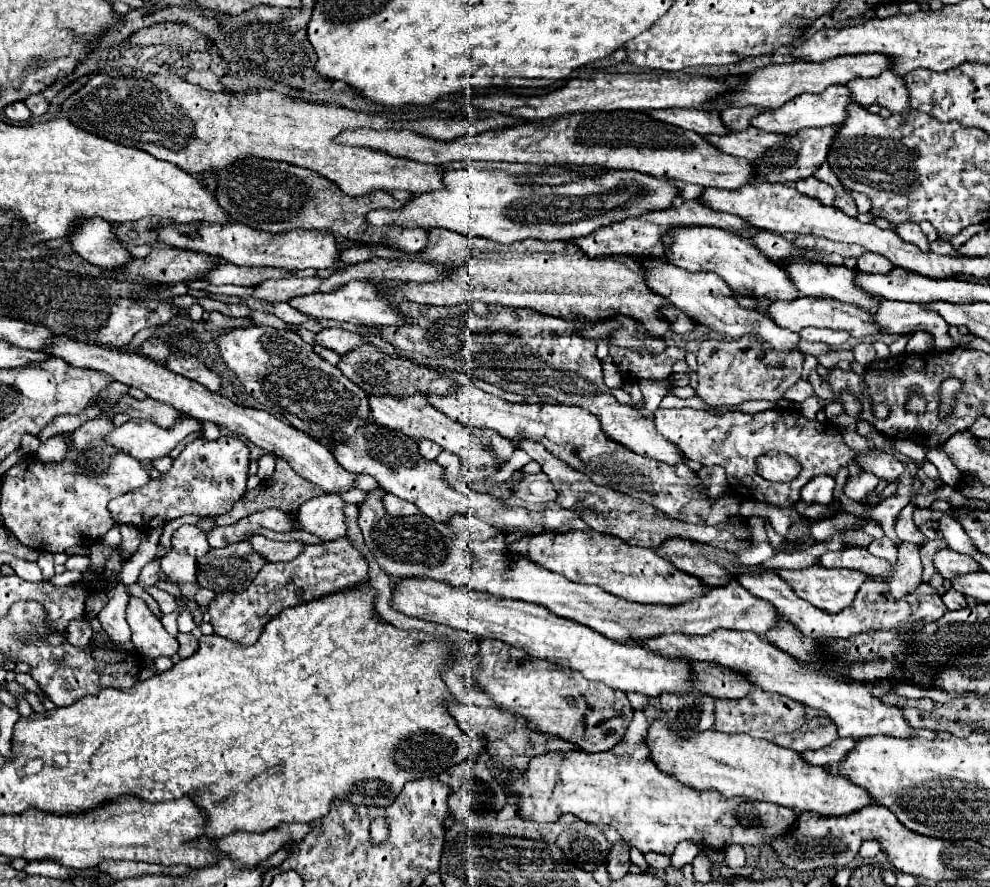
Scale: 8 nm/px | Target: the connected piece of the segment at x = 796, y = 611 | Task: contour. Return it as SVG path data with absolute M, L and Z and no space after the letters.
M742 566L746 572L738 576L738 582L754 596L768 600L779 615L784 616L786 620L794 622L798 626L798 630L802 630L802 634L806 636L814 636L814 638L850 638L862 632L870 632L870 630L896 630L896 632L910 632L910 628L914 628L914 624L928 624L934 622L938 618L942 618L948 610L942 604L940 594L930 586L930 584L920 584L916 588L916 592L910 592L910 596L904 596L902 600L896 600L890 596L890 588L886 588L886 580L870 576L862 586L860 592L856 594L856 600L850 608L838 612L838 614L828 614L822 612L820 608L814 608L812 604L806 604L806 600L798 598L794 594L794 590L788 588L788 584L774 572L756 572L758 566Z

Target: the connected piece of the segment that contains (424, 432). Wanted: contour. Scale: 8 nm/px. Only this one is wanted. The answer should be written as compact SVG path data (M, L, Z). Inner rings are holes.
M368 394L368 404L370 404L370 416L374 418L374 422L376 422L376 424L382 424L382 426L386 426L386 428L400 430L400 432L404 432L406 436L410 436L410 438L414 438L414 440L420 440L420 438L434 440L434 442L436 442L436 444L440 444L444 450L448 450L448 452L452 452L452 454L458 454L458 458L462 460L464 470L466 470L468 474L472 474L472 472L474 472L476 482L482 482L486 476L496 474L496 472L498 472L498 468L496 468L496 466L498 466L496 458L500 458L500 460L508 460L508 458L512 456L512 452L516 450L516 448L514 448L514 444L512 444L508 438L502 438L500 434L496 434L496 432L492 432L492 430L478 430L478 432L474 432L474 430L466 428L464 424L458 424L458 422L450 420L444 412L436 410L436 408L426 400L426 396L422 396L422 394L414 394L414 396L406 396L406 398ZM486 444L492 444L494 448L486 452L486 448L484 448Z

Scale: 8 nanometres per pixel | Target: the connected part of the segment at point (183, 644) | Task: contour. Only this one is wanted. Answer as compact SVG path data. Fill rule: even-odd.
M178 634L176 640L180 642L180 650L178 650L180 658L188 658L198 650L198 640L192 634Z

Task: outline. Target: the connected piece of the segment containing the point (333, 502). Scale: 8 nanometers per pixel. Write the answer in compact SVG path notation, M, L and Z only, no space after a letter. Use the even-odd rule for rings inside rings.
M324 494L304 502L296 512L296 520L300 530L316 534L322 542L332 542L346 536L342 508L344 500L338 494Z

